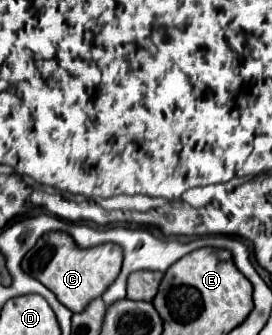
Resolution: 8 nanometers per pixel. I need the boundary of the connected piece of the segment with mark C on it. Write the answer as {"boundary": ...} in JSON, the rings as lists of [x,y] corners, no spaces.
{"boundary":[[[58,231],[42,235],[22,259],[22,269],[40,283],[44,283],[56,295],[56,299],[74,313],[84,311],[92,299],[100,297],[114,283],[120,273],[120,267],[122,249],[118,245],[104,243],[92,249],[80,249],[68,233]]]}

